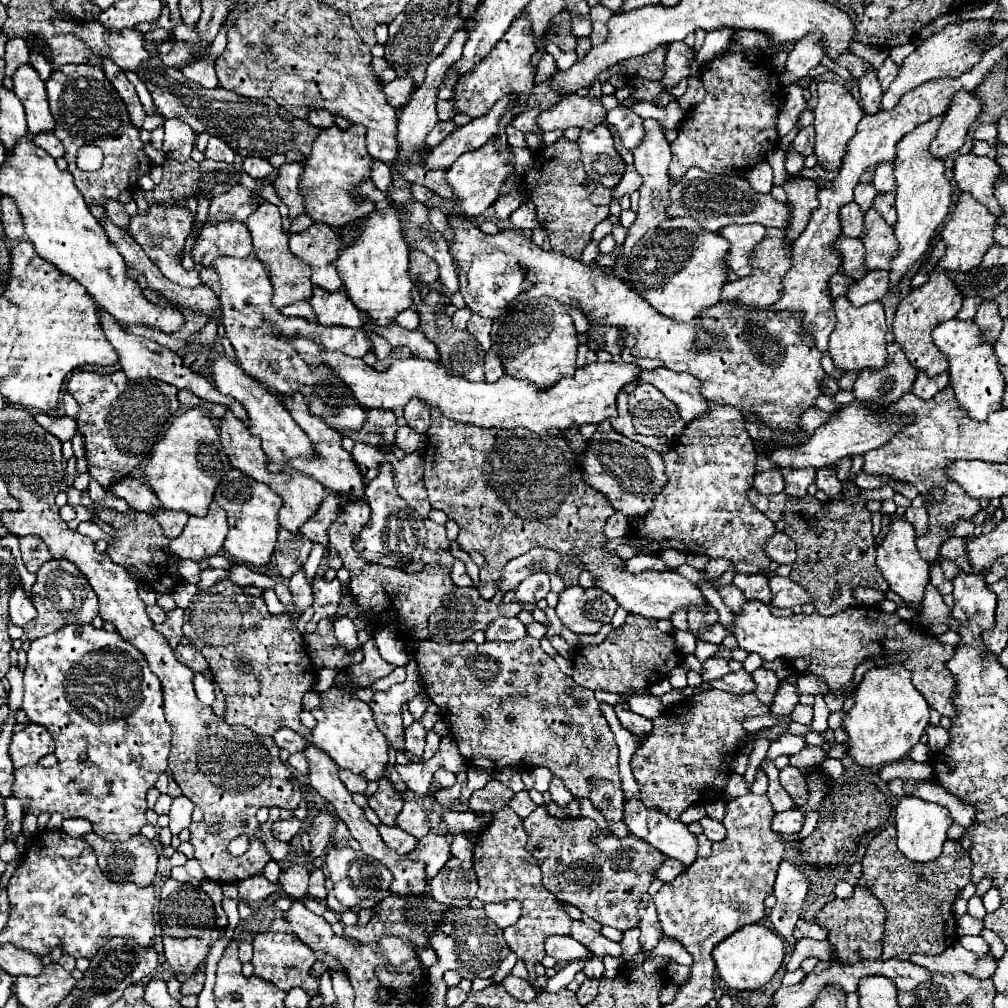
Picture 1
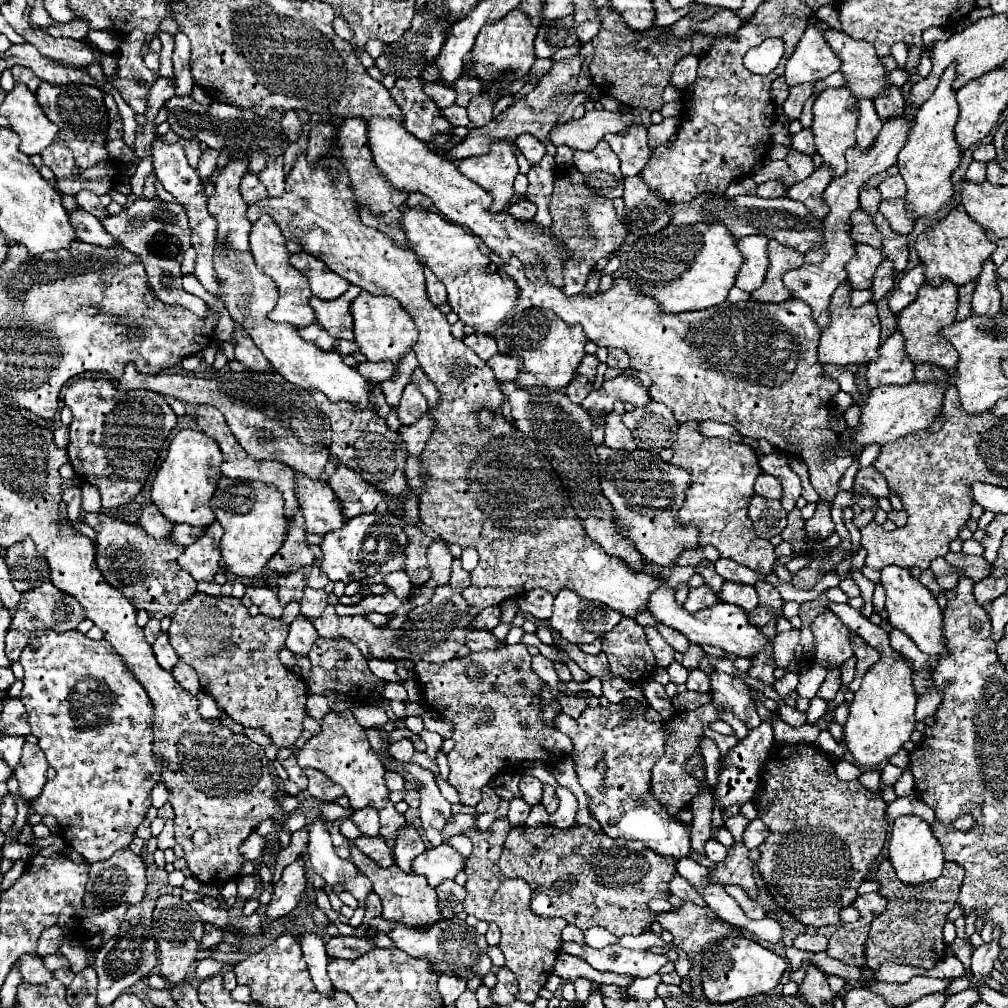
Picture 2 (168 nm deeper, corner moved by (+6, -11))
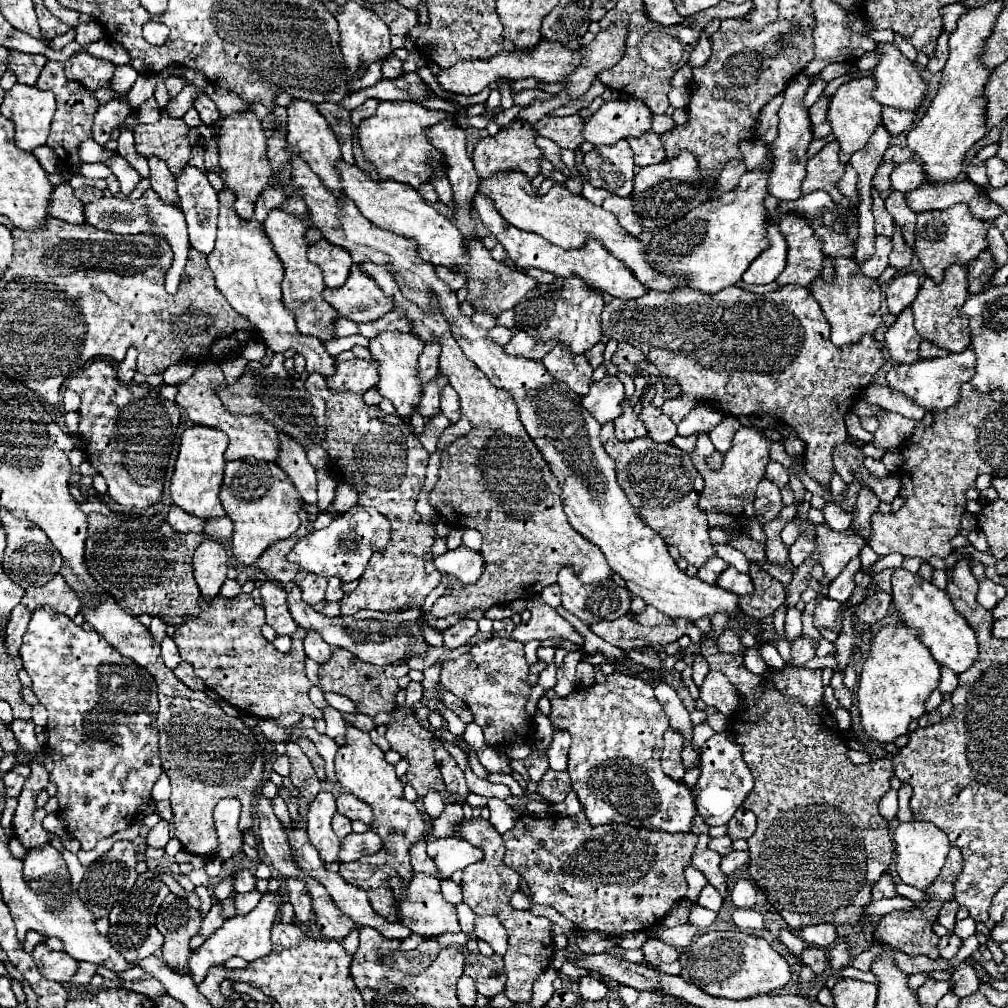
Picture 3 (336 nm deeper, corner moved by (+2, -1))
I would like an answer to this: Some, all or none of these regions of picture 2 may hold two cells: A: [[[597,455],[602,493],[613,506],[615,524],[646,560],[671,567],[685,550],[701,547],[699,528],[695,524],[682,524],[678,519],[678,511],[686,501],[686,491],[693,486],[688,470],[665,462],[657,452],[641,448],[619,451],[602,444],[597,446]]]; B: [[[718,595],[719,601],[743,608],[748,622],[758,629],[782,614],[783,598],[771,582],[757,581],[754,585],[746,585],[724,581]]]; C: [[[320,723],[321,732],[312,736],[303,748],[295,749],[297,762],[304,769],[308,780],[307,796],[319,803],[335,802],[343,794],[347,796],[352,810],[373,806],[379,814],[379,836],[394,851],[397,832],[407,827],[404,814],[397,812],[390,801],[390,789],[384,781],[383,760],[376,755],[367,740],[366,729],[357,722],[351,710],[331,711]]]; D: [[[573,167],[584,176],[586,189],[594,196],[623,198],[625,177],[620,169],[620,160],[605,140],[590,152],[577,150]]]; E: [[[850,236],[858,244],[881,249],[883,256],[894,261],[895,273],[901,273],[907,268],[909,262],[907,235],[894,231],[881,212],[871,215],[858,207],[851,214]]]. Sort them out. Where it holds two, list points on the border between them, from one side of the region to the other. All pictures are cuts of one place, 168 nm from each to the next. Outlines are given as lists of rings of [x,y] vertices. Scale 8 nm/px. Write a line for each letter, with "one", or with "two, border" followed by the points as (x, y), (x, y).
A: one
B: two, border (754, 585), (757, 603), (747, 613)
C: two, border (303, 768), (311, 766), (320, 770), (329, 779), (334, 781), (344, 793)
D: one
E: two, border (873, 215), (873, 224), (882, 239), (881, 248)

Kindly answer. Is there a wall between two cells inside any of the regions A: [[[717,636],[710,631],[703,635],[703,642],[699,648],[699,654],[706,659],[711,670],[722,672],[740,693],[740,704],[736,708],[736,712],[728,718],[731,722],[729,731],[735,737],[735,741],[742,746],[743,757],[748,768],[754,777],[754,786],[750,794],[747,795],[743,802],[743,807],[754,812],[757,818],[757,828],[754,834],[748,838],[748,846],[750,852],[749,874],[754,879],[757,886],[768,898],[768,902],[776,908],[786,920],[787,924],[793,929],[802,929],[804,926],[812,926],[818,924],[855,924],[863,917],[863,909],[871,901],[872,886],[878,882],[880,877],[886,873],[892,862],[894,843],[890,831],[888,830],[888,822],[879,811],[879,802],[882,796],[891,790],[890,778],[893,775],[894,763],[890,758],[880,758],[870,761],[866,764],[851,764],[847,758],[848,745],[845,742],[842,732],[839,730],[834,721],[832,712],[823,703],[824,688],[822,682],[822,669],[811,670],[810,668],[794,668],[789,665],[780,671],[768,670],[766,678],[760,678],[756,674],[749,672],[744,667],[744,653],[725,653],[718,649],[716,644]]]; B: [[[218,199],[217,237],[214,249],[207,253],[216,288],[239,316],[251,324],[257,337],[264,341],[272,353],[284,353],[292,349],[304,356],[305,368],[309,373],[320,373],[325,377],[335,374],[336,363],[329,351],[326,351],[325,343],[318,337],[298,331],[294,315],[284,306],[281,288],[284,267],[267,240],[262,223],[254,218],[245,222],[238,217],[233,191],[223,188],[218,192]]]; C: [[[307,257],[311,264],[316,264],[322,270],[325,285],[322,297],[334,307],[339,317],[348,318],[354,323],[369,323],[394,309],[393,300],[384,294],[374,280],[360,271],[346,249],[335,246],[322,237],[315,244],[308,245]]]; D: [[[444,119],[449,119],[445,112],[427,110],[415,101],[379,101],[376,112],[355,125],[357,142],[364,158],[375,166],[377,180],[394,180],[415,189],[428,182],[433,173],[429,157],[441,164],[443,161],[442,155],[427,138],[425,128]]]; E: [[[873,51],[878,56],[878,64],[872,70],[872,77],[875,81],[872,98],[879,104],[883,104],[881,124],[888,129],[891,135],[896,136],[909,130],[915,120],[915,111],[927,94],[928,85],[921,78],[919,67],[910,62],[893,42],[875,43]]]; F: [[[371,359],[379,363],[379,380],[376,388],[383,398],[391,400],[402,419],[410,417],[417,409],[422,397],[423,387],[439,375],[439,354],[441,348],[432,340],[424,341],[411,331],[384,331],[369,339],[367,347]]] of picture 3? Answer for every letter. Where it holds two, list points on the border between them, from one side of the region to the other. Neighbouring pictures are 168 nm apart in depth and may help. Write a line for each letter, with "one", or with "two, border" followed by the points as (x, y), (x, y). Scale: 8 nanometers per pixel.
A: one
B: one
C: two, border (353, 263), (345, 281), (339, 287), (325, 287)
D: one
E: two, border (883, 106), (891, 105), (914, 111)
F: two, border (425, 341), (422, 350), (418, 354), (416, 367), (417, 379), (423, 386)

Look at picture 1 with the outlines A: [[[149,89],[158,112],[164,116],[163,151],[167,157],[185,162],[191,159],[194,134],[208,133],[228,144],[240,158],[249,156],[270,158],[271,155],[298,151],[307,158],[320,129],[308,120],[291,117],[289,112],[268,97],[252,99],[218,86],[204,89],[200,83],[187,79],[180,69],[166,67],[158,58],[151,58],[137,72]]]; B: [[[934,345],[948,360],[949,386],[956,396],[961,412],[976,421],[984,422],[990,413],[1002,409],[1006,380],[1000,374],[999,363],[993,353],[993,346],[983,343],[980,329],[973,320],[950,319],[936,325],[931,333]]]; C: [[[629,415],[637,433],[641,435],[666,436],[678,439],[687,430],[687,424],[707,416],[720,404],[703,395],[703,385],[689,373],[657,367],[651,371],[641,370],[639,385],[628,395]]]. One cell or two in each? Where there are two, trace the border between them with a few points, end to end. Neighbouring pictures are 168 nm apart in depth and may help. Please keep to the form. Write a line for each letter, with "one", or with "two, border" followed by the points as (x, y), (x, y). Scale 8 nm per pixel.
A: two, border (165, 119), (181, 120), (194, 132)
B: one
C: two, border (639, 382), (647, 381), (655, 386), (673, 403), (677, 413), (686, 424)

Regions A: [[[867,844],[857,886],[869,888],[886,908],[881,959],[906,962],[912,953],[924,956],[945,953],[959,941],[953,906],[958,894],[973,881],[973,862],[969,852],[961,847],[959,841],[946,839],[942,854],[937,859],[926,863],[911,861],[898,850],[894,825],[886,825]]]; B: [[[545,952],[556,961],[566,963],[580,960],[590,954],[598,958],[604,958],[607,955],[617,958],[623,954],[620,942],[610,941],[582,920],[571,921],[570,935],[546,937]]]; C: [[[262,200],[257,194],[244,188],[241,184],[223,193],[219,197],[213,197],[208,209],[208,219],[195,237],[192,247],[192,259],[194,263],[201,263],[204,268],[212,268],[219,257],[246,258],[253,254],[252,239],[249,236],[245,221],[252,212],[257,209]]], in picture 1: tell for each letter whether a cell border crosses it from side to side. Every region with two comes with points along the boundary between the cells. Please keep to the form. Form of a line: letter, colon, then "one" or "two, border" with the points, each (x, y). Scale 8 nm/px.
A: one
B: two, border (569, 935), (578, 940), (591, 953)
C: two, border (244, 222), (228, 219), (206, 226)

